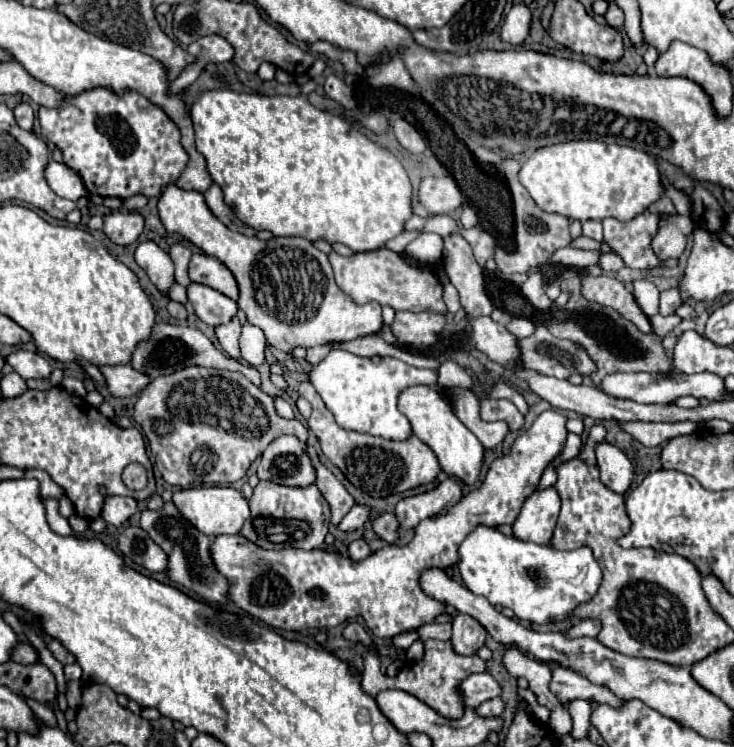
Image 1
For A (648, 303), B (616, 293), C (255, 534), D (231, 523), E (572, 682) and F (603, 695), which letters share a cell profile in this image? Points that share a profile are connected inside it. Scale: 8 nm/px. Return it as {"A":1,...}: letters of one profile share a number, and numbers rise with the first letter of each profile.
{"A":1,"B":2,"C":3,"D":4,"E":5,"F":5}

